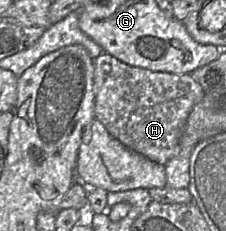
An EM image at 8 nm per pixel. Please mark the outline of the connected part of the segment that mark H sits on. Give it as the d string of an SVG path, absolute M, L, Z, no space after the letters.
M108 53L93 59L94 117L130 150L165 165L179 152L181 130L205 91L190 74L154 72L130 66Z

